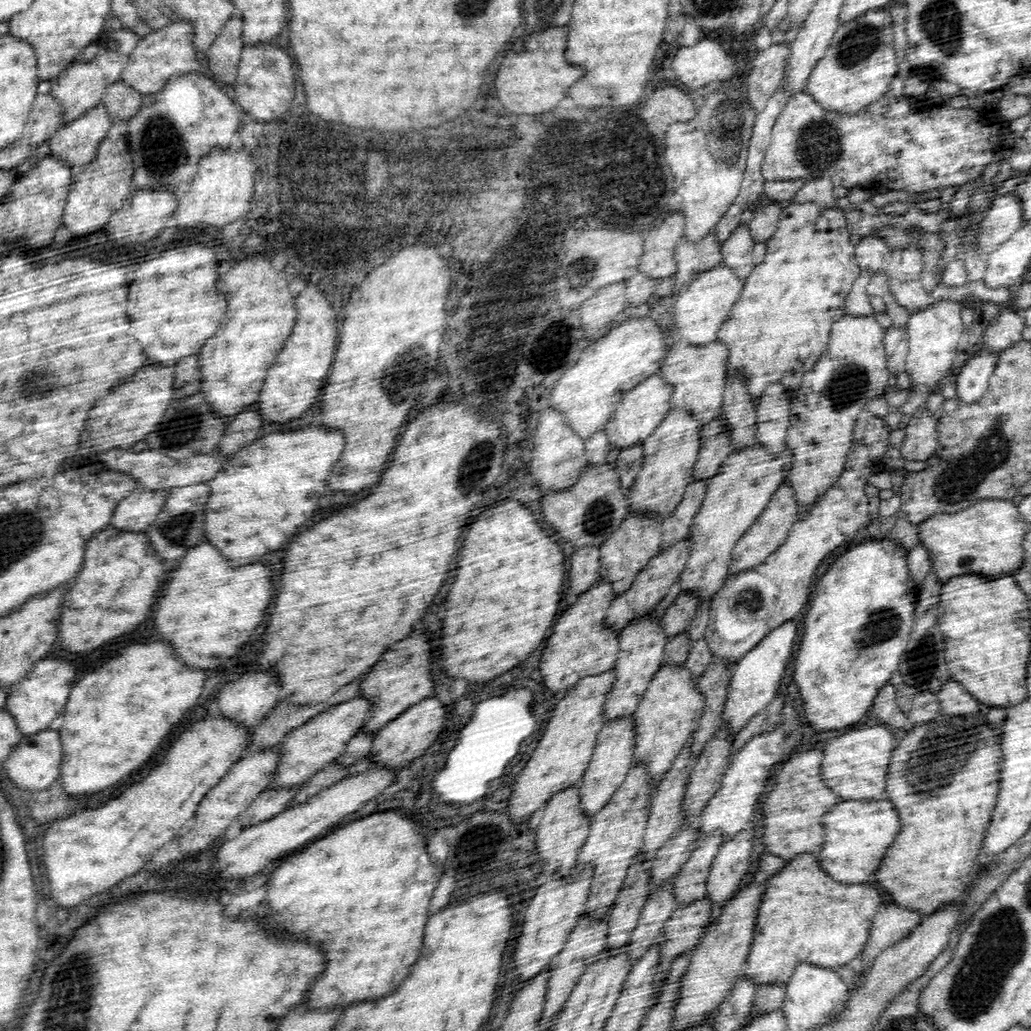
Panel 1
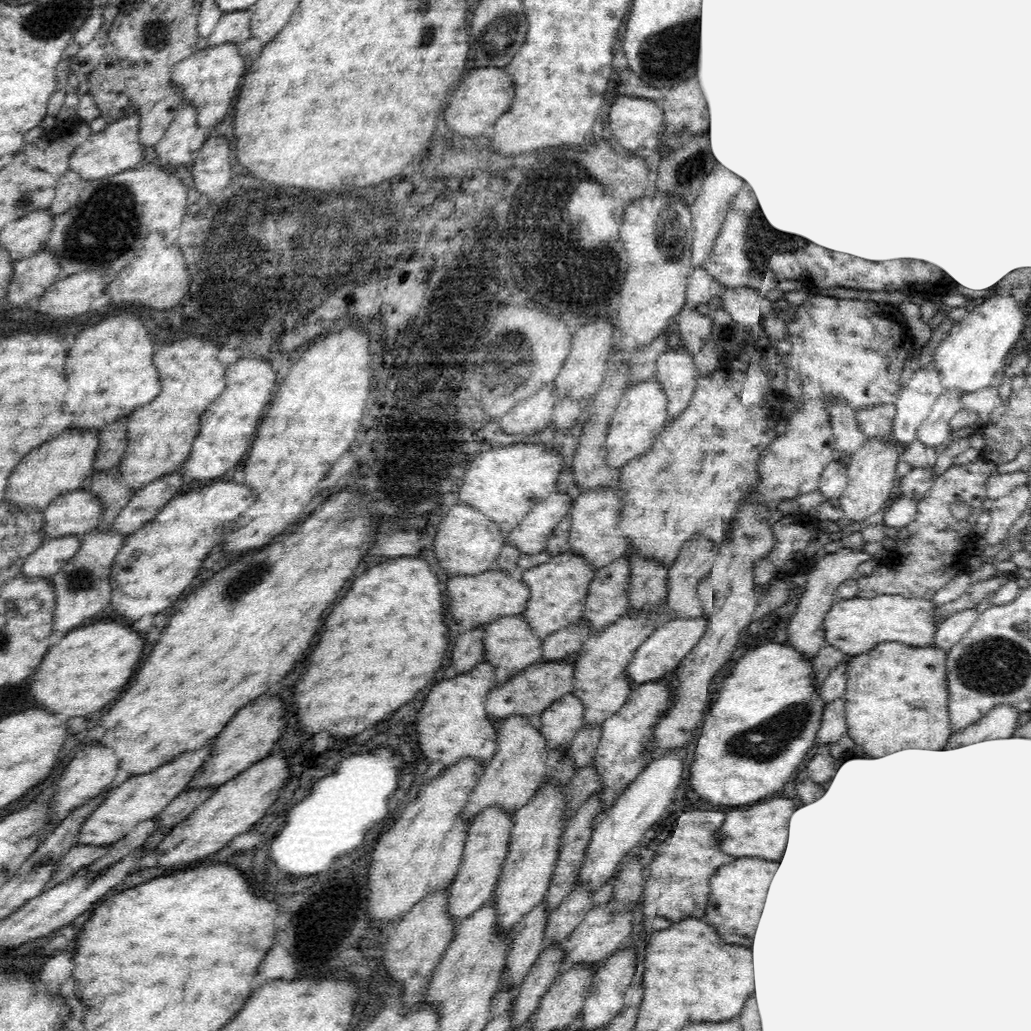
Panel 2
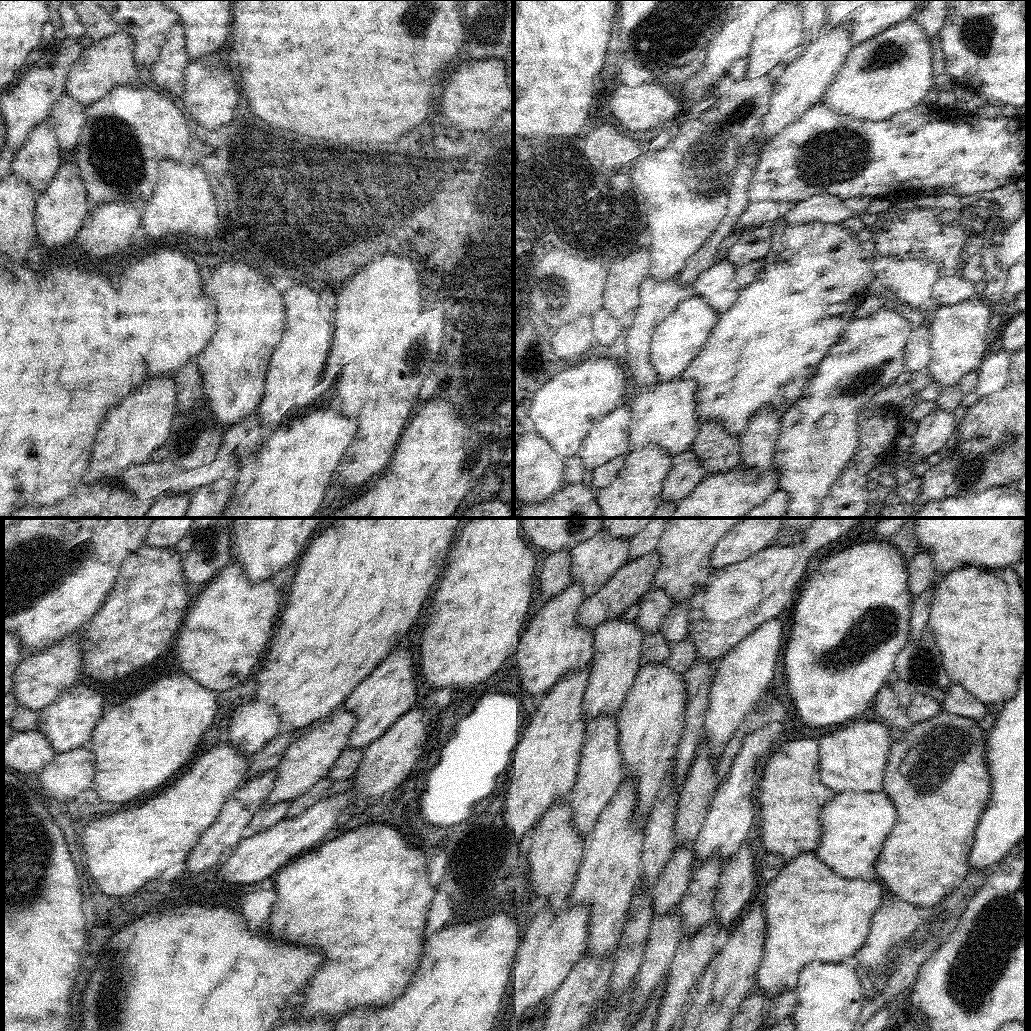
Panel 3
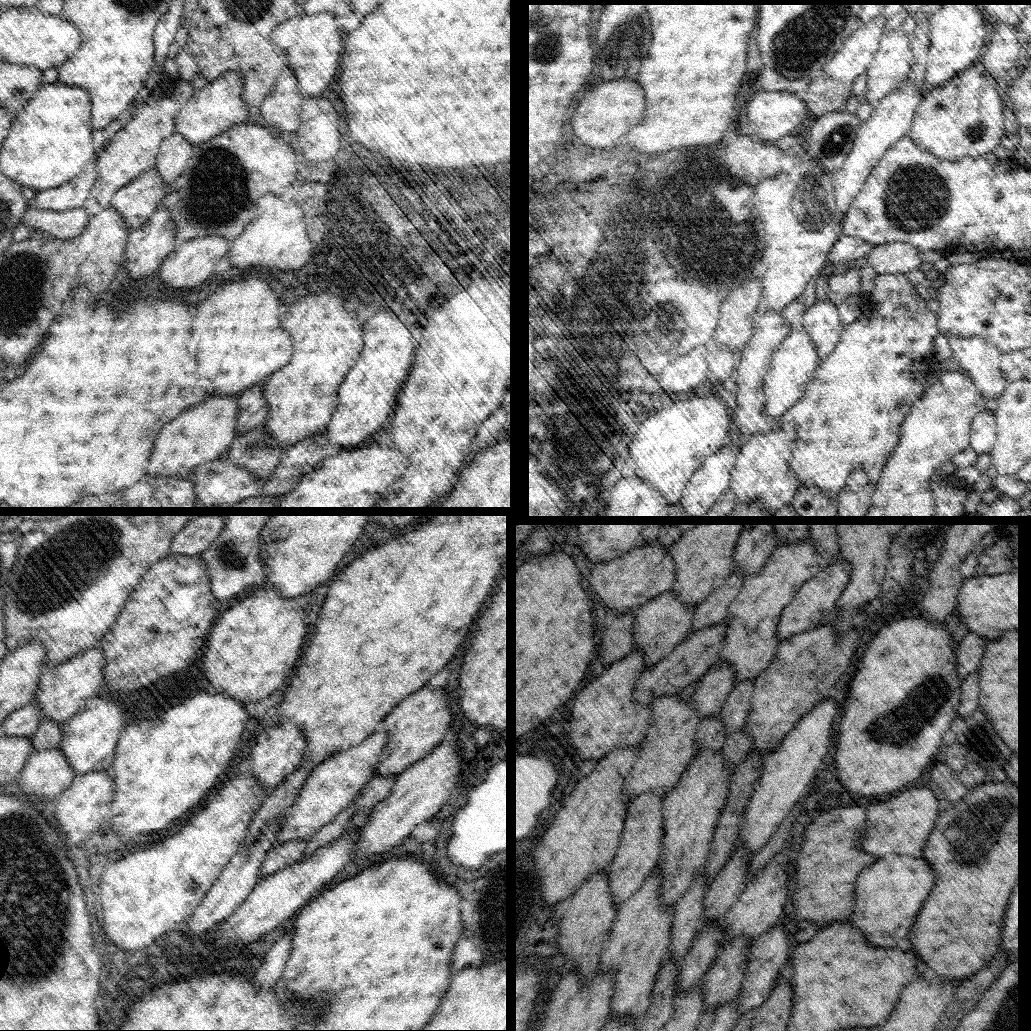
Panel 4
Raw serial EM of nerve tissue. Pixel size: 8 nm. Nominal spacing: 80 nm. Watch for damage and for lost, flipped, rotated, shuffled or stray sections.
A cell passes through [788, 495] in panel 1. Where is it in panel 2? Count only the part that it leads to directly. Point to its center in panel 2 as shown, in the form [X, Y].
[661, 653]

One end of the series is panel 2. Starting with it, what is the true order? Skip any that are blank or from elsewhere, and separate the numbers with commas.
2, 4, 3, 1

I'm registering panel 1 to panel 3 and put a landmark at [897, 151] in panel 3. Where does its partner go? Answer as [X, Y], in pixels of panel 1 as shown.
[871, 141]

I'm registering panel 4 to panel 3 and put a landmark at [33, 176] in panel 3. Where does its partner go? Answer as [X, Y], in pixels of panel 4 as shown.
[136, 203]

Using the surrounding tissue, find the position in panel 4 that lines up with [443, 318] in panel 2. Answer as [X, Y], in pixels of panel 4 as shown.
[593, 292]

